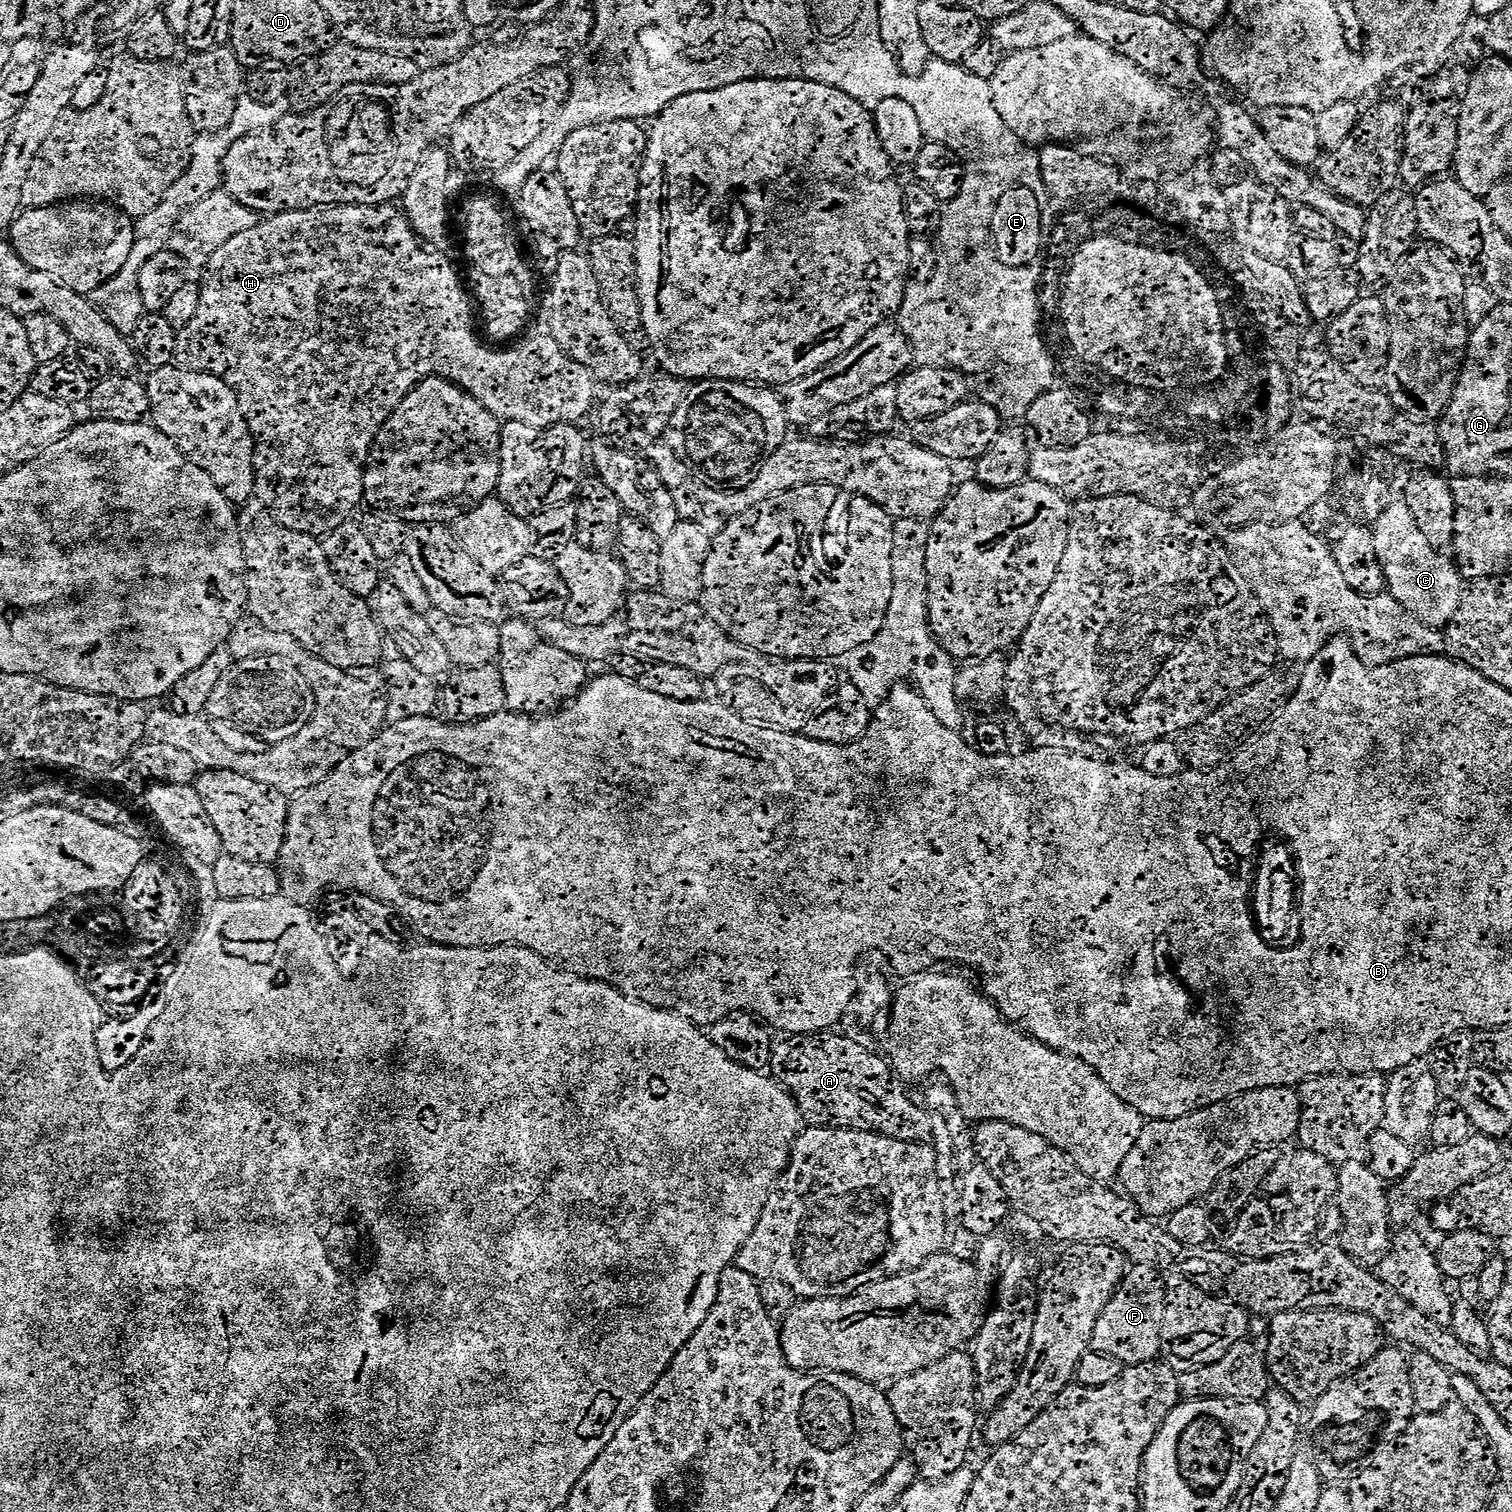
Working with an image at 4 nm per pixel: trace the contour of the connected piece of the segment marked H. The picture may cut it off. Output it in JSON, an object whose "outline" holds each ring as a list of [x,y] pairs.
{"outline":[[[337,202],[331,206],[321,206],[319,208],[303,208],[297,212],[277,212],[269,215],[267,218],[261,219],[260,223],[255,224],[250,230],[245,230],[243,234],[238,234],[234,238],[230,238],[230,242],[226,242],[226,246],[222,246],[222,250],[218,250],[218,254],[214,254],[214,258],[210,258],[208,267],[203,269],[202,276],[204,280],[199,281],[200,293],[202,294],[202,306],[198,306],[198,318],[193,318],[190,326],[186,326],[181,332],[176,333],[178,338],[178,350],[176,351],[175,363],[181,368],[185,368],[188,372],[209,372],[212,376],[222,378],[222,382],[226,382],[226,386],[230,386],[230,390],[234,390],[234,394],[238,398],[238,406],[242,406],[242,414],[246,418],[246,422],[250,426],[250,434],[256,443],[254,450],[254,470],[256,471],[256,495],[255,499],[264,503],[270,515],[282,526],[286,526],[290,530],[298,530],[302,534],[310,534],[317,538],[323,538],[329,532],[338,530],[338,526],[349,523],[352,511],[356,507],[361,507],[364,504],[364,469],[368,466],[368,455],[372,452],[372,443],[376,441],[376,436],[380,433],[380,427],[387,422],[390,414],[394,414],[394,410],[398,410],[398,406],[418,384],[421,384],[426,378],[431,376],[440,376],[444,380],[449,380],[451,384],[457,384],[458,387],[469,392],[475,400],[482,406],[486,406],[486,410],[490,410],[490,414],[494,414],[497,420],[503,422],[513,420],[514,422],[526,422],[526,426],[534,426],[535,428],[553,428],[555,424],[574,424],[579,425],[580,419],[588,412],[588,407],[592,404],[592,384],[594,385],[594,377],[590,370],[586,370],[586,366],[582,366],[578,362],[574,362],[574,358],[570,358],[562,350],[562,346],[558,346],[558,342],[552,339],[551,335],[543,334],[544,336],[536,336],[533,340],[525,342],[521,348],[512,348],[509,352],[491,352],[487,348],[489,345],[476,337],[476,328],[478,332],[478,324],[474,319],[474,304],[470,299],[469,293],[466,291],[466,284],[460,281],[460,276],[456,273],[456,268],[443,256],[440,252],[427,252],[425,245],[422,243],[415,230],[412,229],[412,224],[408,221],[408,217],[404,215],[399,207],[394,206],[395,203],[389,202],[386,204],[353,204],[351,202]]]}

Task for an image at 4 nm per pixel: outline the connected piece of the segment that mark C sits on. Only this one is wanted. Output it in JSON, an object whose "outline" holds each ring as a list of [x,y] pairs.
{"outline":[[[1403,499],[1386,506],[1371,525],[1374,534],[1374,550],[1378,550],[1378,562],[1382,562],[1384,582],[1387,591],[1414,618],[1426,622],[1431,628],[1445,629],[1448,623],[1458,614],[1462,577],[1460,569],[1445,553],[1434,550],[1430,541],[1418,530],[1414,514]]]}

